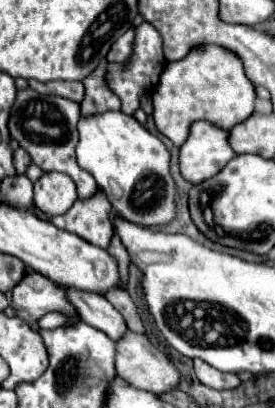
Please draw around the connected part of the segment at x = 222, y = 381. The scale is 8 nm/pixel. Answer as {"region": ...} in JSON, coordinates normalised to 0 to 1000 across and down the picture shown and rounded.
{"region":[[[724,877],[709,882],[709,917],[716,917],[716,926],[724,926],[731,941],[745,941],[760,951],[782,951],[782,956],[862,951],[876,941],[876,931],[869,931],[862,917],[811,917],[789,902],[760,897],[753,887],[738,887]]]}

